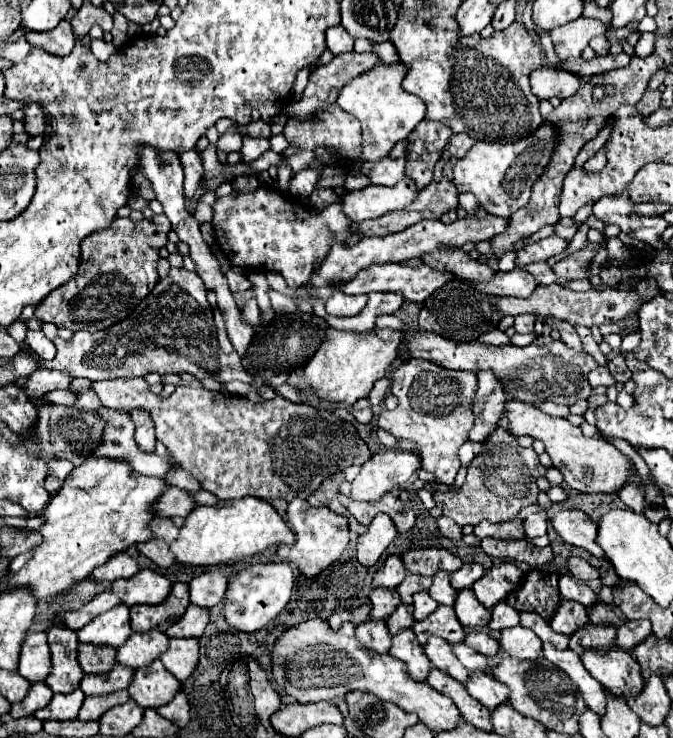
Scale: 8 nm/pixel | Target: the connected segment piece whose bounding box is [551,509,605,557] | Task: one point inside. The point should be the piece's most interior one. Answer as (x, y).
(574, 526)

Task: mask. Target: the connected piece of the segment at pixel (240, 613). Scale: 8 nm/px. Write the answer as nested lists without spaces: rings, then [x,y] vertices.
[[[267,563],[249,565],[247,569],[235,573],[229,579],[225,593],[225,619],[233,629],[239,631],[259,631],[269,621],[273,621],[289,603],[293,591],[293,569],[287,563]]]

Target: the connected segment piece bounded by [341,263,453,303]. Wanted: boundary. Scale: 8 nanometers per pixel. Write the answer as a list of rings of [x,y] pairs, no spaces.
[[[373,265],[371,269],[359,271],[357,277],[353,281],[349,281],[345,287],[341,287],[343,293],[349,295],[359,295],[359,293],[399,293],[403,295],[407,301],[411,303],[423,303],[435,289],[439,289],[443,283],[447,283],[449,279],[453,279],[451,273],[443,273],[443,271],[435,271],[429,265],[419,265],[417,269],[411,269],[407,265]]]

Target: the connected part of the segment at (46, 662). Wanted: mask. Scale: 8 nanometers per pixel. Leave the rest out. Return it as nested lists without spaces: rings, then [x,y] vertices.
[[[29,631],[25,635],[25,641],[21,643],[19,653],[19,675],[23,675],[27,681],[45,681],[45,677],[51,671],[51,653],[47,647],[47,637],[43,631]]]

